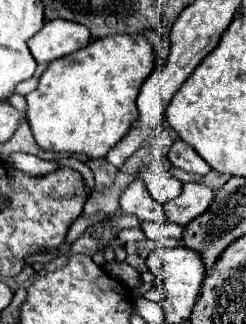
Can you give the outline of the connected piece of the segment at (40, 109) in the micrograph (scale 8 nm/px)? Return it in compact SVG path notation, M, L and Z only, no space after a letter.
M128 34L94 40L88 48L82 48L80 52L74 52L64 60L54 60L40 76L38 88L26 96L28 124L32 128L36 144L50 152L86 154L92 160L104 158L128 134L130 126L134 124L138 116L138 110L136 110L138 90L142 82L152 74L152 68L156 68L152 44L142 36L138 36L138 42L136 42Z

